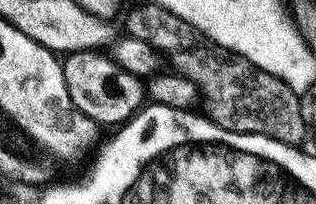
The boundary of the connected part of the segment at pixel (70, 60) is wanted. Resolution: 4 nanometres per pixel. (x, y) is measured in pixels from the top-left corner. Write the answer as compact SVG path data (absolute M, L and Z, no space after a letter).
M72 51L61 60L64 85L68 85L68 97L80 113L99 125L127 122L143 106L142 83L137 75L128 73L107 54L93 51Z

